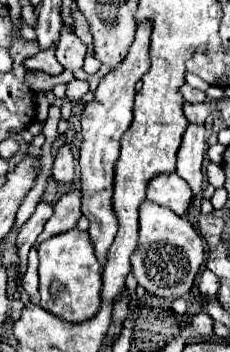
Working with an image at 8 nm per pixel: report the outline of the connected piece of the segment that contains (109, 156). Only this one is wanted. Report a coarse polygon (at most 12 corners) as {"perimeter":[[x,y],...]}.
{"perimeter":[[151,22],[81,116],[81,212],[95,254],[117,232],[113,164],[149,70]]}

